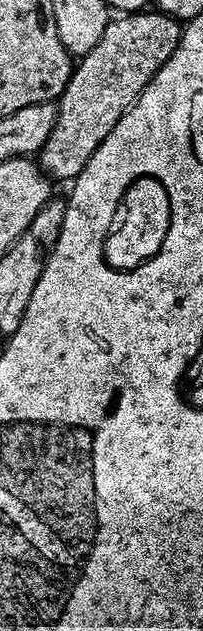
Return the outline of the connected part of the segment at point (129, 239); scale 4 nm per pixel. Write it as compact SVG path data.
M138 177L125 190L118 218L119 222L106 238L105 260L114 270L137 270L154 258L163 246L171 224L171 202L167 189L154 177Z

